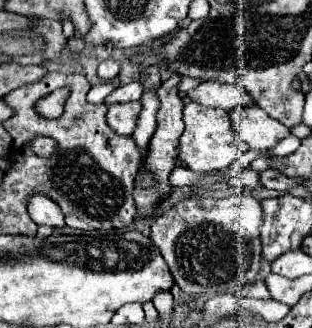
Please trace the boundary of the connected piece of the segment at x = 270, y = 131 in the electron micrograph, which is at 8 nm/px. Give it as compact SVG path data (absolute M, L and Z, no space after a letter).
M254 103L234 107L230 111L230 119L232 119L238 135L252 149L270 149L290 133L288 127L282 127L282 123L278 123L276 119L266 115L266 111Z

